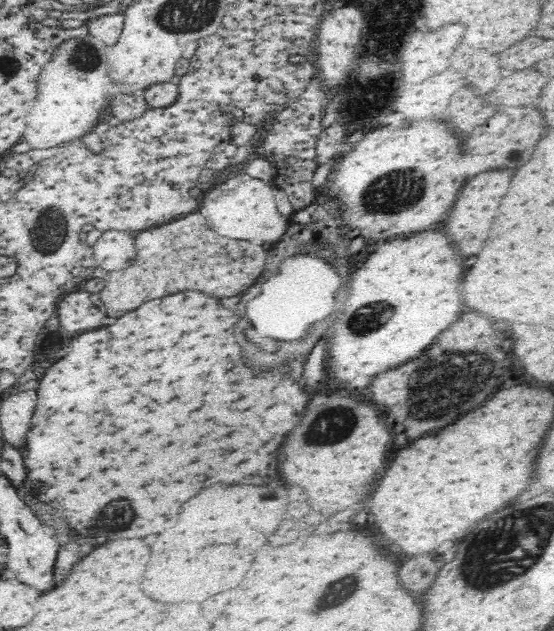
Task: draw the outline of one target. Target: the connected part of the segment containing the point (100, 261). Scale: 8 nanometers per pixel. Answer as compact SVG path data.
M107 230L93 234L91 257L104 272L120 268L130 258L137 255L137 243L133 233L121 230Z

